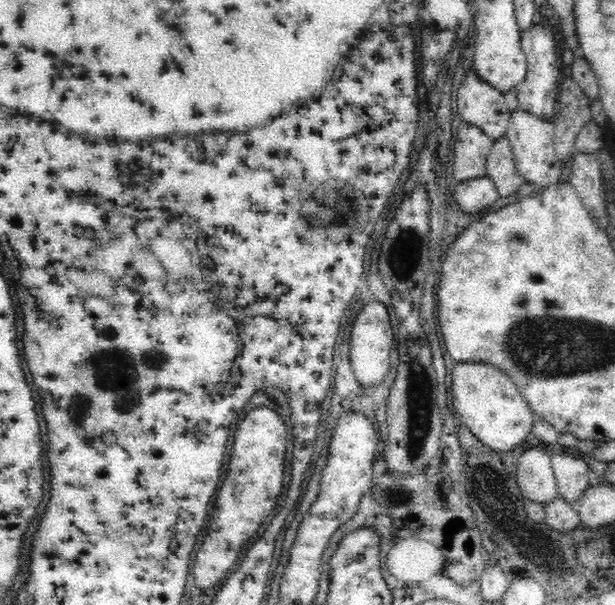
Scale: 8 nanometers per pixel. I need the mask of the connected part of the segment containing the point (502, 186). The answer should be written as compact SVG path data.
M506 136L494 140L491 152L487 157L486 176L496 184L500 197L518 193L519 186L524 182L514 163L512 145Z

